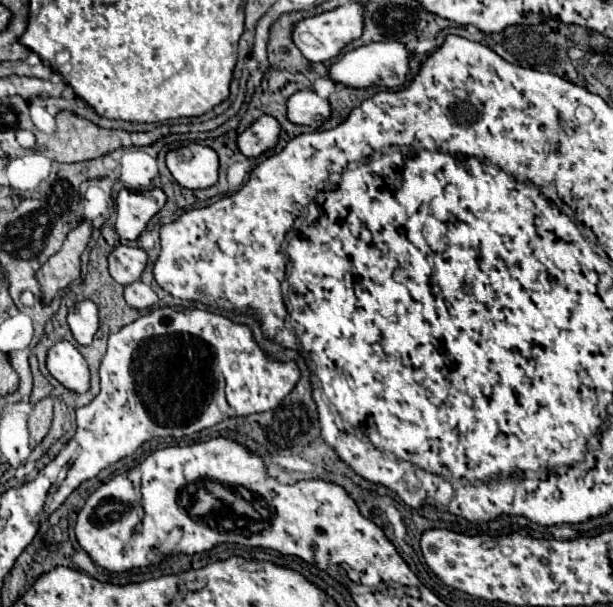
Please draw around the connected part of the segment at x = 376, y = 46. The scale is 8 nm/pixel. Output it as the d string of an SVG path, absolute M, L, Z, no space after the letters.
M374 42L346 52L338 62L332 64L328 76L336 84L342 84L348 88L368 88L374 84L384 88L398 88L404 84L404 78L408 74L408 58L410 58L410 52L400 42Z

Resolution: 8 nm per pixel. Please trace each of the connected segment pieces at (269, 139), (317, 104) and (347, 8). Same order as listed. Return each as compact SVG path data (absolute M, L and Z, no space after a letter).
M260 116L250 128L246 128L240 136L238 136L238 148L244 156L254 158L260 156L262 152L266 152L268 148L276 146L278 142L278 132L280 126L272 116Z
M312 90L296 92L286 102L288 108L288 120L298 126L310 126L318 128L324 120L330 118L330 104L328 100L316 96Z
M356 2L338 6L334 10L302 18L294 24L294 44L310 62L326 62L340 54L340 50L362 34L362 6Z

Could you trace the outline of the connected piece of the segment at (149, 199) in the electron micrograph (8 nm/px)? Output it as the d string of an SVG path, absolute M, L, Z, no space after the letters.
M122 188L116 198L116 232L124 240L136 240L150 218L164 206L166 194L160 188L132 192Z

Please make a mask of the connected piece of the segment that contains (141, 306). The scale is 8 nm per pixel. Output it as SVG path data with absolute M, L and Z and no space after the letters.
M136 280L128 286L124 286L124 300L136 310L146 310L146 308L152 308L158 302L158 296L142 280Z

